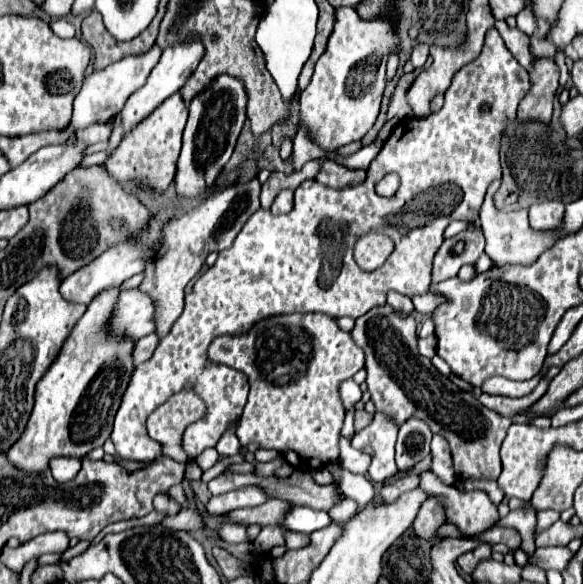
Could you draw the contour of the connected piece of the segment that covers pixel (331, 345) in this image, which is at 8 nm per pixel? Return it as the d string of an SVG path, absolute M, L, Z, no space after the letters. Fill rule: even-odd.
M282 314L258 322L244 336L218 336L210 344L208 358L242 370L250 380L250 400L238 424L240 444L258 444L278 450L294 468L316 470L338 460L338 436L344 422L344 406L338 396L338 384L364 368L364 352L352 336L338 328L326 314Z

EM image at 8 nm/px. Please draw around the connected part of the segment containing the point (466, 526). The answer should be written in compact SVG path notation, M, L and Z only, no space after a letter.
M430 470L420 472L420 488L446 498L446 518L466 536L488 530L498 520L498 510L484 490L464 490L442 484Z

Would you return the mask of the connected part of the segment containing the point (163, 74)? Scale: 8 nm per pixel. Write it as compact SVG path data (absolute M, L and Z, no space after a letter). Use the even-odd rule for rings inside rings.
M194 38L194 40L186 40L186 42L182 42L182 44L176 44L176 46L172 46L172 48L164 48L164 50L162 50L162 56L160 56L158 64L152 68L152 72L150 72L146 84L144 84L140 90L136 90L136 92L126 100L126 106L124 106L124 110L122 110L122 130L124 130L124 134L128 134L130 130L134 130L136 124L140 124L140 122L142 122L146 116L150 116L168 96L172 96L174 92L178 92L178 90L184 86L184 82L188 80L188 76L190 76L190 74L194 72L194 68L198 66L202 54L204 54L204 46L202 46L202 42L196 40L196 38Z

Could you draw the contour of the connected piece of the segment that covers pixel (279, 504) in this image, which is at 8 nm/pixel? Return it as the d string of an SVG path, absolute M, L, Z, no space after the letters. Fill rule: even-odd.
M268 500L266 504L260 504L256 508L244 508L244 510L234 510L230 514L224 514L226 520L232 522L240 522L240 524L260 524L260 526L268 526L268 524L278 524L280 518L284 518L284 514L288 512L290 504L286 504L284 500Z

